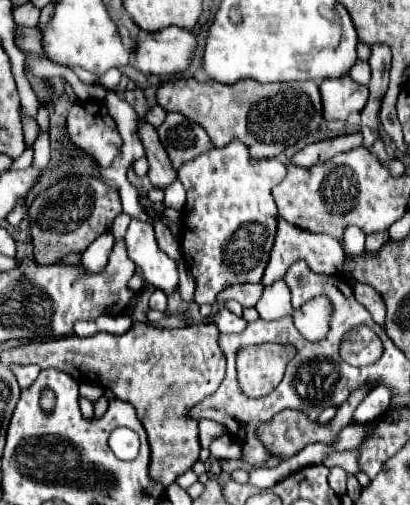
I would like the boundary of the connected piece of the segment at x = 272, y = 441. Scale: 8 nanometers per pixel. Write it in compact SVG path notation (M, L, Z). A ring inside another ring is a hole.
M359 389L359 391L351 393L351 397L345 401L345 405L341 405L341 407L337 409L337 415L335 415L329 423L325 423L325 425L319 425L317 421L309 421L303 413L285 409L285 411L277 413L277 417L273 417L273 421L269 421L269 425L261 425L261 439L265 441L265 447L269 447L271 453L275 453L275 455L281 457L281 459L289 459L289 457L297 454L301 449L313 442L333 445L333 443L337 441L341 429L351 423L353 411L355 411L357 405L365 399L365 395L367 395L367 389Z

